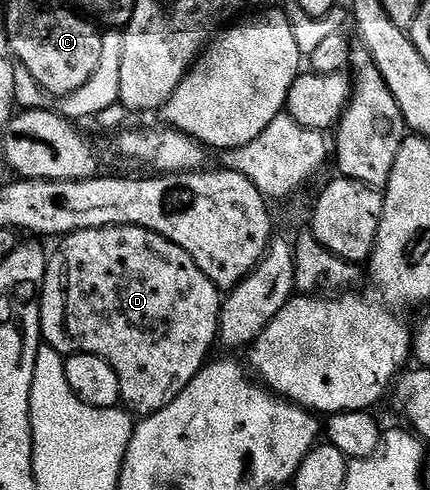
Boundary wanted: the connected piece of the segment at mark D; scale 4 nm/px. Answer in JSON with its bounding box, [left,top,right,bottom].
[41,226,222,417]

